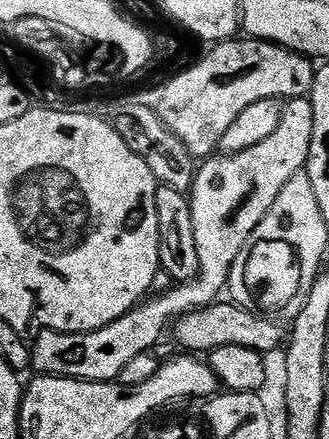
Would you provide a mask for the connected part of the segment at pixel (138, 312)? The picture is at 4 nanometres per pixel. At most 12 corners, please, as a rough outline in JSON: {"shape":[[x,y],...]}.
{"shape":[[310,99],[273,134],[198,165],[199,269],[92,332],[44,332],[40,376],[118,381],[231,267],[309,158]]}

